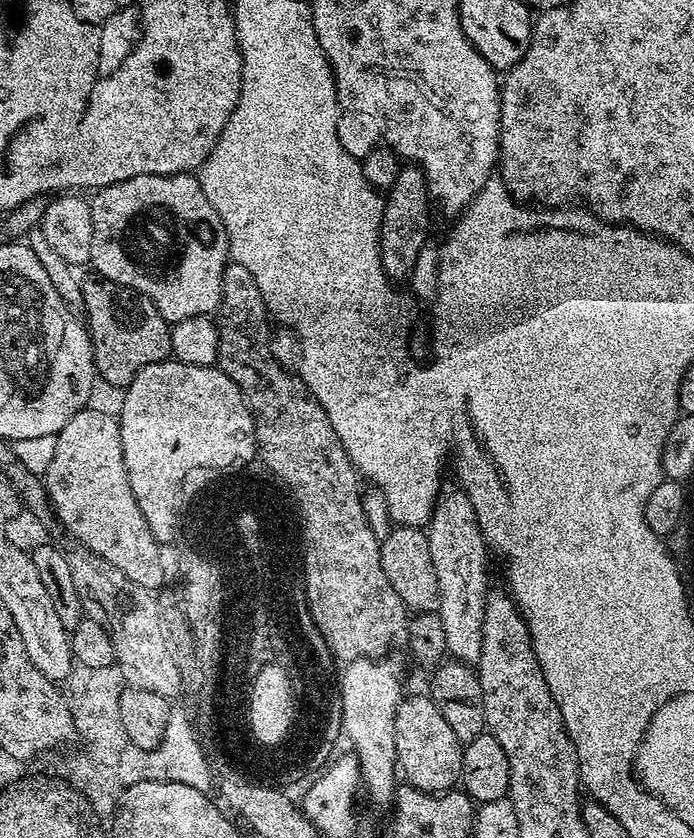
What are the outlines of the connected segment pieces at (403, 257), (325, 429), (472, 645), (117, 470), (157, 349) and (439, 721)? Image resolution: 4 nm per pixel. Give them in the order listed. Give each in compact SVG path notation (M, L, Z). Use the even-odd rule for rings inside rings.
M415 166L401 167L394 186L384 196L384 213L380 219L380 261L389 280L401 282L417 271L420 251L428 240L428 208L428 180L423 170Z
M236 261L228 263L222 276L222 298L220 299L220 307L214 313L214 319L218 330L218 358L216 364L220 371L226 374L226 378L230 378L230 382L234 382L238 386L242 398L248 404L248 409L252 411L252 421L256 427L256 447L266 448L264 456L268 456L268 464L272 464L272 468L276 468L276 472L280 472L280 476L284 476L284 480L288 480L288 488L292 488L292 492L296 492L296 496L300 496L300 508L304 508L301 516L303 529L306 532L307 553L307 563L302 568L302 580L310 580L310 586L322 586L322 596L330 594L328 600L330 602L334 600L336 644L334 644L334 651L332 651L333 657L340 662L387 657L391 653L388 652L391 648L396 648L399 644L401 647L407 641L410 612L409 609L404 607L402 598L398 598L398 594L394 594L394 586L390 586L390 582L386 582L386 570L382 570L382 564L380 563L381 539L374 534L374 530L371 529L370 522L367 521L366 514L363 512L362 489L360 490L360 486L356 482L356 480L358 481L357 470L350 462L338 434L334 434L334 426L330 426L330 418L326 414L326 410L322 410L322 406L313 398L310 390L304 385L303 380L295 371L287 372L276 361L276 356L272 353L272 336L268 333L270 317L268 307L264 305L264 295L258 290L258 282L254 282L254 274L250 274L250 270L246 270L246 266L242 266Z
M459 486L441 487L436 498L436 509L426 525L430 542L430 562L434 562L434 574L438 574L442 626L446 629L448 656L469 666L479 665L482 654L482 622L486 610L489 549L476 521L474 506Z
M83 408L62 430L55 435L54 458L42 477L48 491L48 503L55 519L64 523L64 528L73 536L77 545L88 548L94 554L106 558L110 566L118 566L130 580L138 586L148 587L160 582L160 563L155 561L155 545L145 528L146 520L141 520L138 504L134 504L130 490L130 478L126 474L126 462L122 458L122 434L120 422L115 415L100 408Z
M91 275L81 282L80 296L84 299L83 315L92 340L96 371L103 383L105 380L110 387L124 390L146 366L160 364L172 356L172 330L162 314L158 314L154 302L104 276Z
M431 695L408 696L400 701L394 718L396 762L411 787L423 792L447 792L460 784L462 770L462 741L450 730L446 718L434 706Z

